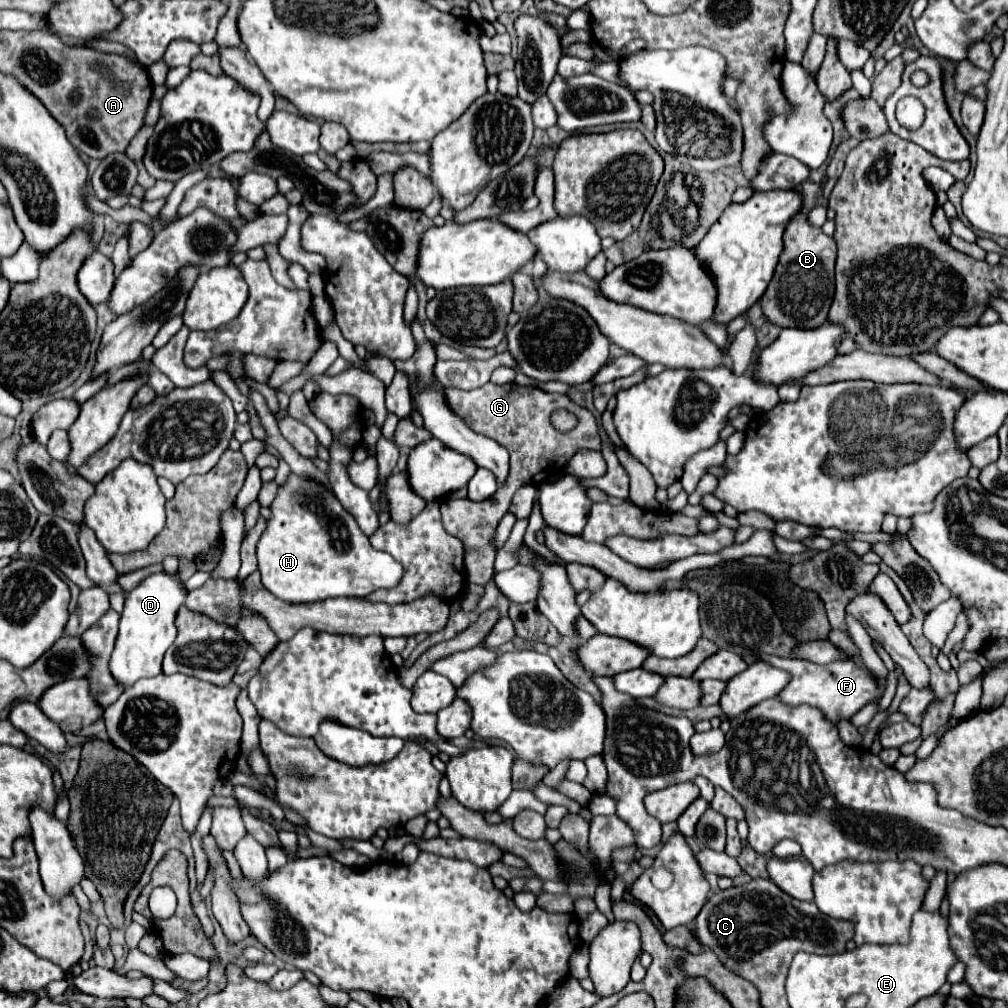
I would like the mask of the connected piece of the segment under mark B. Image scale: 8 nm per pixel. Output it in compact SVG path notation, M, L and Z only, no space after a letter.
M804 213L794 215L784 233L784 251L780 255L780 263L766 293L762 295L762 311L766 317L780 327L798 329L814 329L826 323L834 297L834 261L834 239L824 235L822 229L812 227Z

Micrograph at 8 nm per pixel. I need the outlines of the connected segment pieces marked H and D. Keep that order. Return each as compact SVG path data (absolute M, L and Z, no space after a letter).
M292 473L270 509L272 519L256 551L262 585L274 597L286 603L316 603L328 597L366 597L376 589L392 589L400 583L404 567L370 545L354 517L326 487Z
M160 571L146 577L138 587L134 587L124 601L124 611L120 619L120 633L116 639L114 653L110 657L110 671L122 685L130 687L142 677L154 677L162 671L162 657L166 649L176 639L176 613L186 601L186 587L180 573L174 575Z

